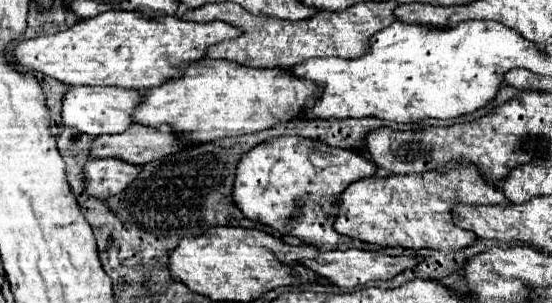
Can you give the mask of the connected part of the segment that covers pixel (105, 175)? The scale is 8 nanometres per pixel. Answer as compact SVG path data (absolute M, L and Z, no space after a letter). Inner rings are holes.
M101 158L89 160L85 164L85 180L87 180L87 194L95 198L107 198L123 192L131 180L139 174L139 166L127 164L125 160L115 158Z

